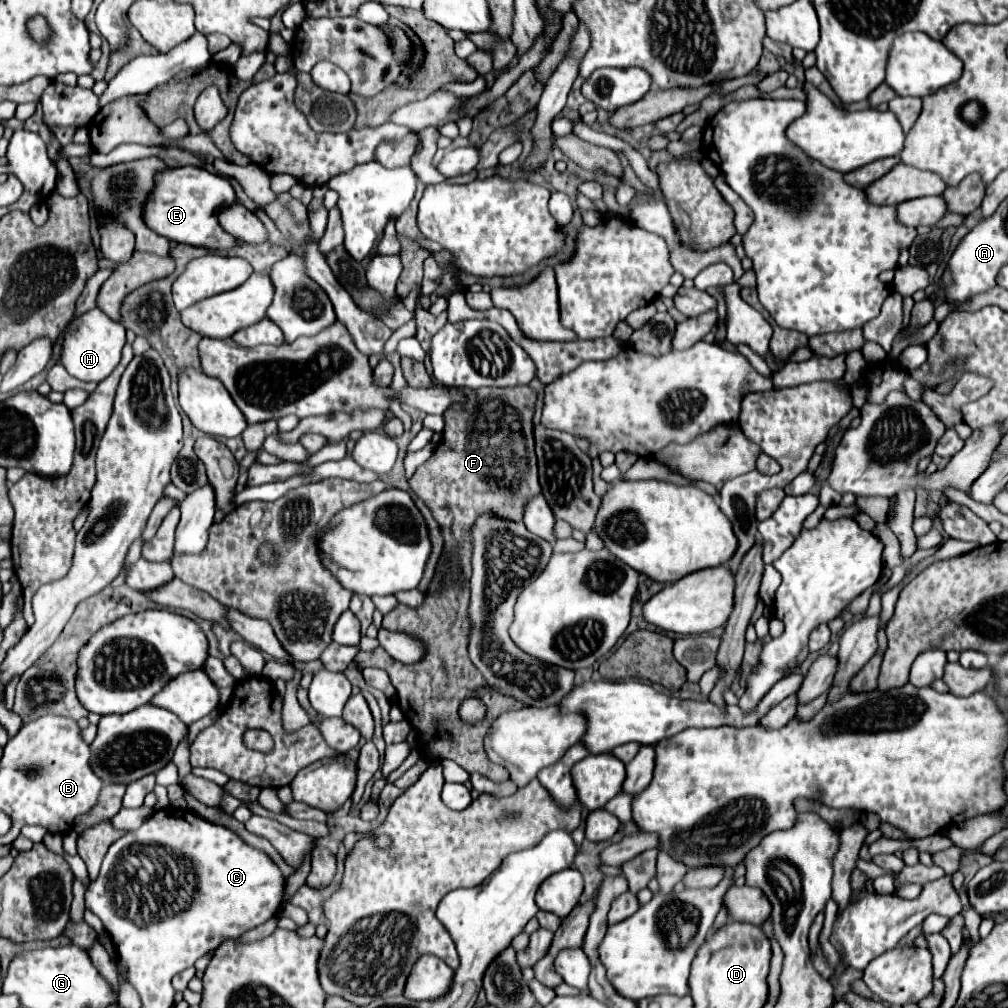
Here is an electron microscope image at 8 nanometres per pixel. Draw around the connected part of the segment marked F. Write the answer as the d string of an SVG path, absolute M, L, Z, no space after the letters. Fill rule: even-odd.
M514 386L514 388L480 388L480 390L470 390L468 394L468 404L458 406L454 404L448 408L444 414L446 426L444 426L444 438L438 444L434 456L424 462L422 466L416 468L414 476L408 480L410 488L430 506L434 518L438 520L442 534L444 534L444 554L438 562L436 576L426 592L426 602L422 608L408 608L408 606L398 606L390 614L384 616L382 628L394 630L394 632L404 632L412 638L420 638L426 644L424 658L418 664L410 666L382 666L382 670L388 672L392 686L398 692L398 706L406 720L410 722L412 730L422 738L416 740L416 750L422 754L422 758L428 760L454 760L468 772L478 772L488 776L494 782L504 782L510 778L504 766L496 766L488 760L484 752L484 736L490 728L490 724L504 712L510 710L510 698L500 696L494 692L490 686L486 686L486 680L482 674L478 676L478 668L468 658L466 652L466 636L468 636L468 600L470 600L470 590L468 590L468 578L470 578L470 536L468 530L474 524L476 516L484 510L492 510L498 516L510 518L510 520L522 520L522 506L528 498L540 492L538 484L538 466L536 466L536 454L534 454L534 426L532 426L532 416L534 416L534 406L532 404L532 390L530 386ZM464 698L480 698L488 706L488 714L482 722L478 724L466 724L458 718L458 706Z

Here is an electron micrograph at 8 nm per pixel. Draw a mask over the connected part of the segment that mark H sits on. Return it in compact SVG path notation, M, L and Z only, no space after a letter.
M94 308L74 320L72 328L64 336L60 362L78 380L84 382L102 382L118 366L122 348L126 344L126 330L122 324L110 320L100 308Z

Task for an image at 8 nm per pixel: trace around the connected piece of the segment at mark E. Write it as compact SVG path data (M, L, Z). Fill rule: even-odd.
M182 166L170 168L156 176L156 188L144 208L146 224L172 242L202 246L202 248L234 248L238 240L218 224L218 212L236 202L236 192L228 178L212 174L204 168Z

